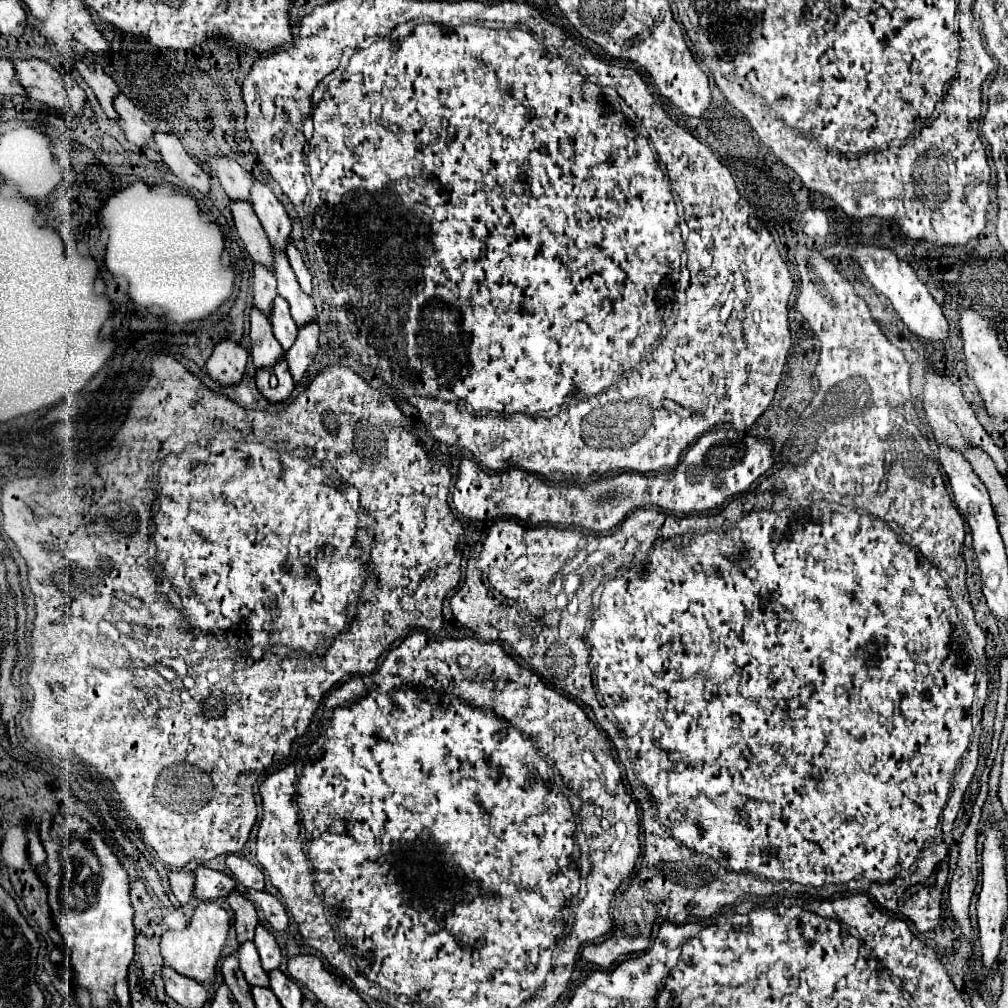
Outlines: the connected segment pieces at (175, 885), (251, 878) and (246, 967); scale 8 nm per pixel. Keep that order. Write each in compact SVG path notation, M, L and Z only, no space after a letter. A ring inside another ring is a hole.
M169 871L169 885L179 903L187 903L193 899L193 873L189 871Z
M227 855L227 867L233 873L233 877L239 883L243 883L247 889L261 891L265 887L263 873L255 865L251 865L247 859L241 859L237 855Z
M245 941L237 947L235 957L239 959L239 967L247 979L249 985L259 985L259 987L269 987L269 977L261 969L261 961L257 957L257 949L253 941Z

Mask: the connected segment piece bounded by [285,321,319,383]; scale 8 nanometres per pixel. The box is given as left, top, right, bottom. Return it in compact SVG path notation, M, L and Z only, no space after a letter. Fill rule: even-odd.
M309 321L303 327L299 327L299 333L297 333L295 343L285 353L287 363L289 363L289 371L291 371L293 379L295 379L295 383L299 383L303 379L305 371L313 363L313 357L315 357L315 353L319 349L317 337L319 337L317 321Z

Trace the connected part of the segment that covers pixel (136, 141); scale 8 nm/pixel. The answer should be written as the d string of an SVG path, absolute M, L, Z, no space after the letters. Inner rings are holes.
M123 93L115 97L113 105L115 105L115 111L119 113L123 133L133 145L143 147L153 139L155 131L163 131L163 123L157 117L137 109Z

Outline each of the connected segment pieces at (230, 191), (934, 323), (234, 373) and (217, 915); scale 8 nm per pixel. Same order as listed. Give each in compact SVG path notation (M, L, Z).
M213 155L207 157L207 165L209 169L215 169L215 175L221 183L221 187L225 189L225 193L229 195L229 199L237 201L237 199L249 199L249 189L253 183L251 173L247 173L237 161L225 157L225 155Z
M859 243L853 249L853 257L857 257L857 261L861 263L863 273L867 275L869 283L891 301L893 309L899 313L899 317L903 319L903 323L907 325L907 329L913 335L917 335L919 339L923 339L927 343L939 343L939 345L943 345L945 341L949 341L949 325L947 325L947 319L945 319L941 307L929 295L927 287L919 281L919 277L909 267L909 263L899 261L895 257L895 253L889 251L889 249L861 247Z
M221 339L207 359L207 373L221 385L235 385L245 373L247 351L233 339Z
M203 901L195 909L193 919L185 927L185 931L167 931L161 937L161 955L165 963L173 967L177 973L201 983L209 983L215 977L215 965L225 945L227 931L229 931L229 913L223 907L219 907L215 901Z

